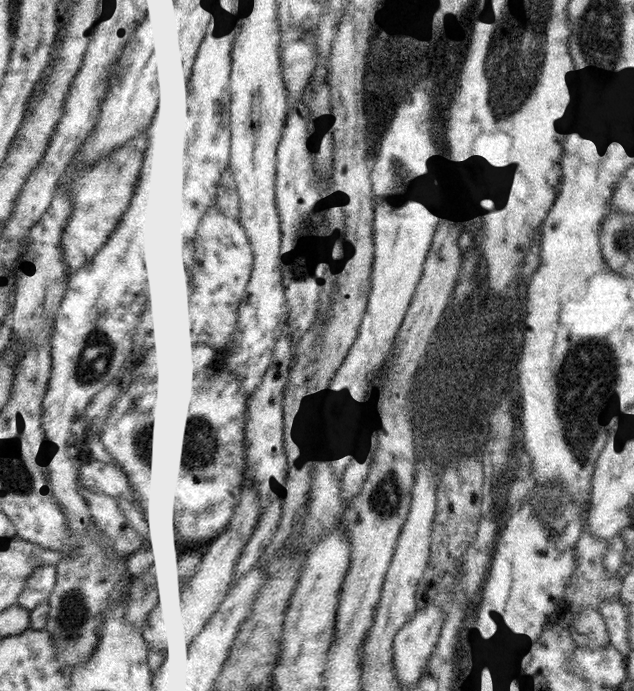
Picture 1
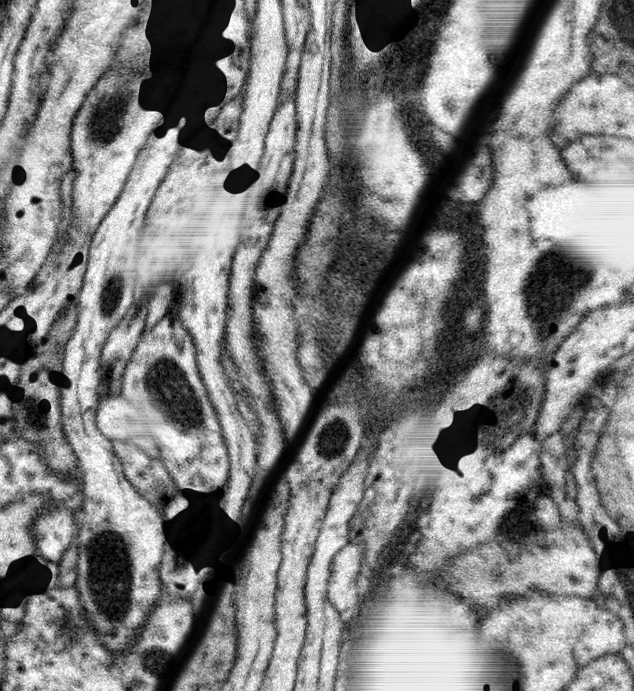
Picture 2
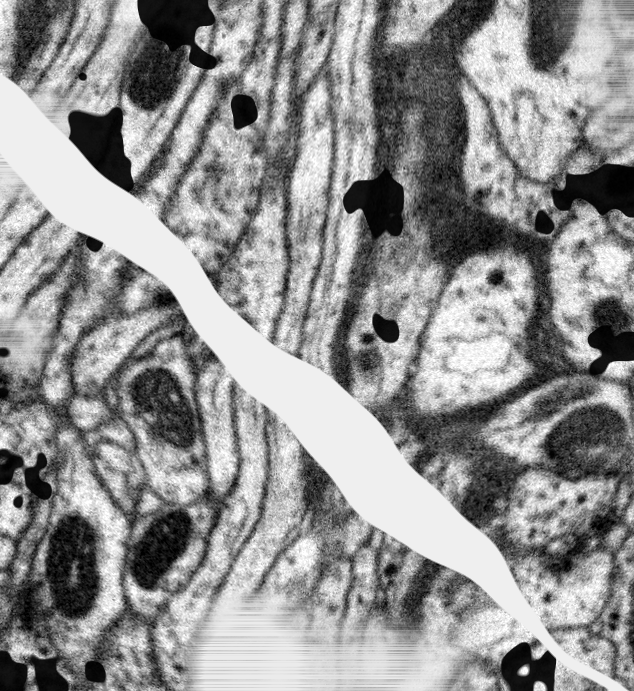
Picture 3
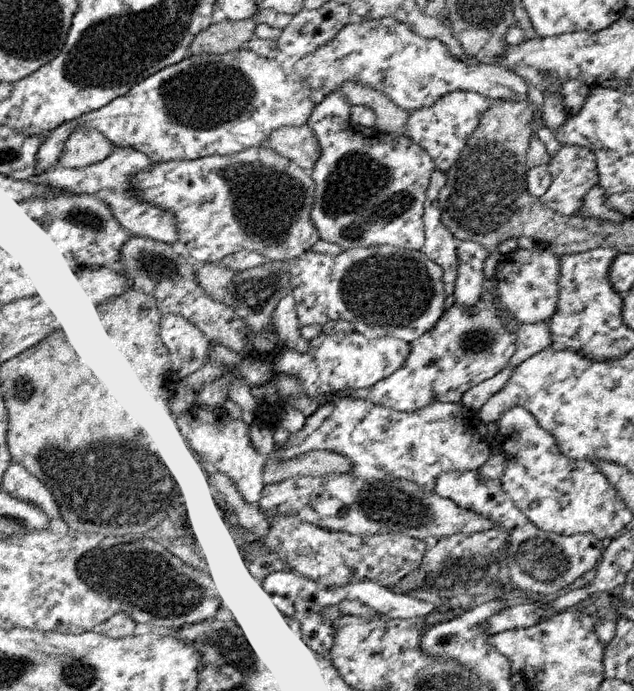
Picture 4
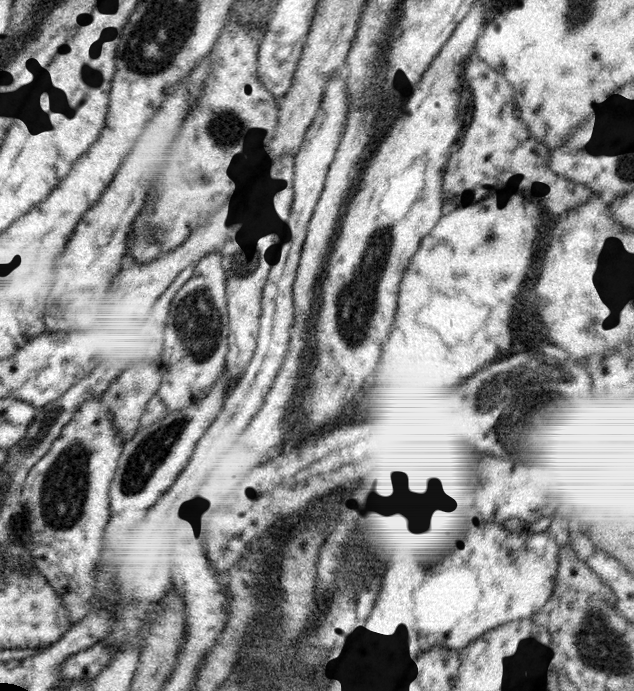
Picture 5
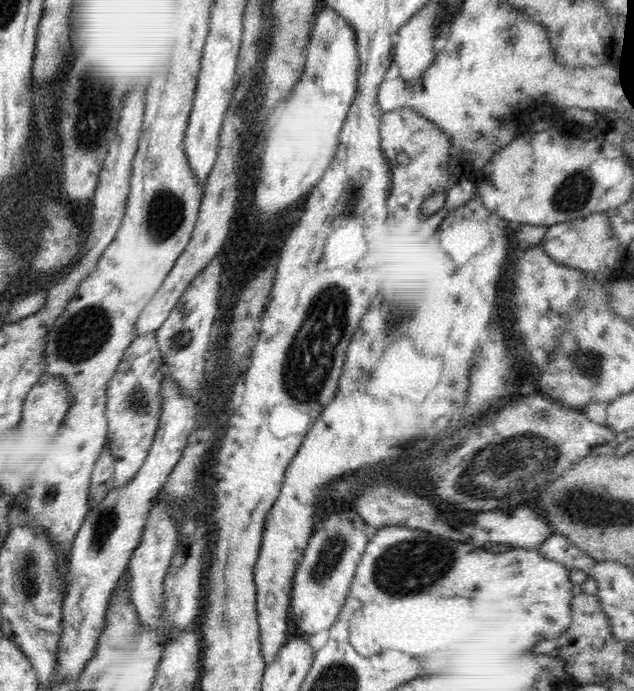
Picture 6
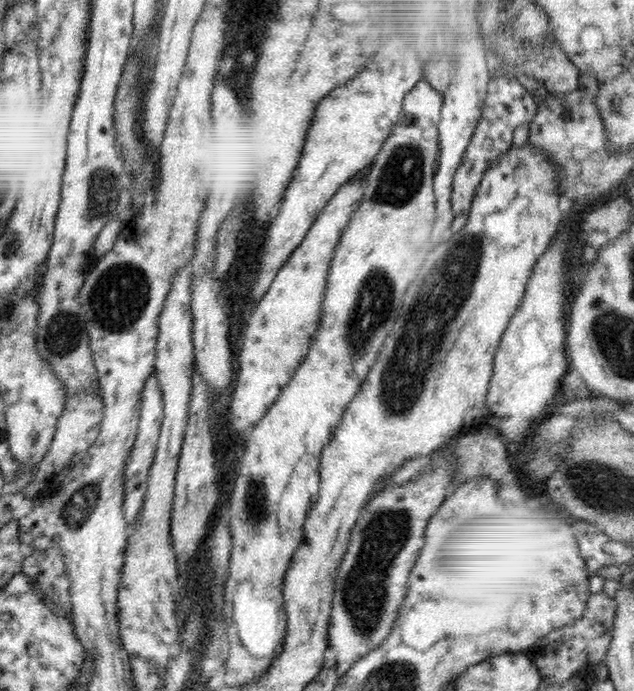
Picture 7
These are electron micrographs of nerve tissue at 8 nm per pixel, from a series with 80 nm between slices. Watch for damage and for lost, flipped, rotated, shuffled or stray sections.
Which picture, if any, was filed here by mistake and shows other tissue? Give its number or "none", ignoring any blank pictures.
4

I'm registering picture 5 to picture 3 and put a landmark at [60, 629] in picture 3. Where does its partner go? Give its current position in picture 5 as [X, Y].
[49, 539]

